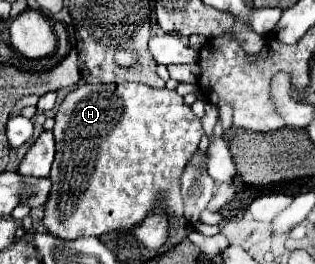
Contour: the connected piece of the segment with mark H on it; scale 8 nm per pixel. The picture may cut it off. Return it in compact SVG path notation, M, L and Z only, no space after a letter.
M83 84L83 86L77 86L61 102L61 106L55 114L53 134L55 134L55 144L57 144L55 162L53 162L53 168L49 174L53 180L53 188L51 188L51 200L47 202L45 218L43 218L43 224L47 226L47 230L53 236L65 238L65 240L75 240L81 236L101 236L111 230L131 230L133 226L141 224L157 208L165 210L167 214L173 214L173 216L183 216L183 200L179 196L179 176L181 176L187 160L191 158L191 152L197 150L199 140L203 136L203 128L201 128L199 118L191 112L191 108L183 102L183 98L175 90L151 88L147 84Z

